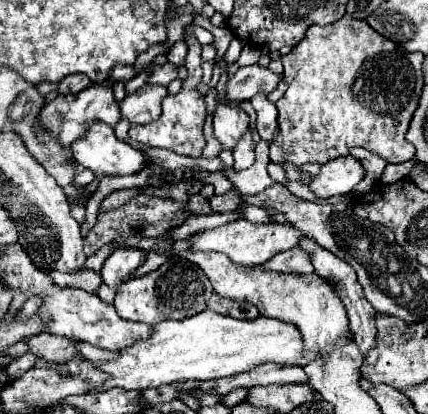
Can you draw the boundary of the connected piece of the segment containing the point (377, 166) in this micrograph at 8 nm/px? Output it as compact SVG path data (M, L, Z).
M351 148L349 154L359 158L361 164L365 166L365 180L357 186L357 194L367 194L373 188L373 182L379 182L387 162L381 156L375 156L375 154L371 154L371 152L363 150L363 148Z

